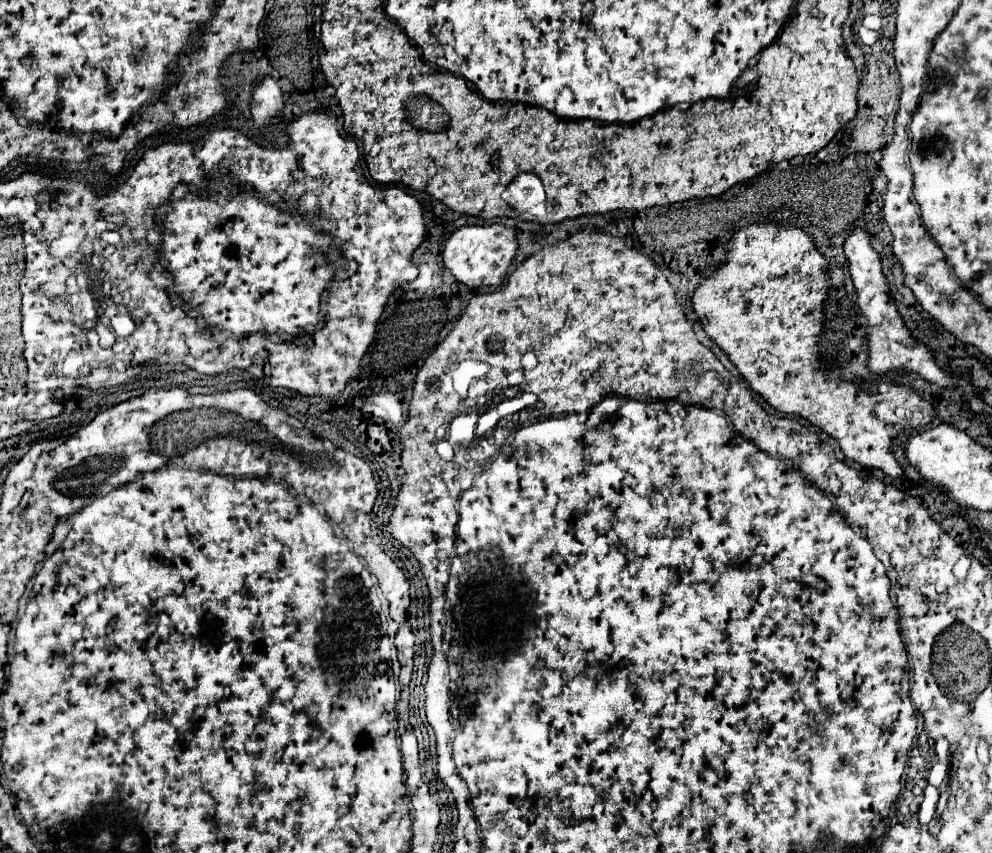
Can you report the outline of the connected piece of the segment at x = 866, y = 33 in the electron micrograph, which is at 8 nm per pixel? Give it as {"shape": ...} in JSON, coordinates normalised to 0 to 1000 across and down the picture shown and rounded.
{"shape":[[[868,30],[865,35],[865,43],[874,54],[881,53],[886,47],[887,40],[884,36]]]}

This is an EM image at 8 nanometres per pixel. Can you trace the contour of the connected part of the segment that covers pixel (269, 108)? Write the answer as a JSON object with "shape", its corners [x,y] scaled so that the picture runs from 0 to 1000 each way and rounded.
{"shape":[[[266,89],[258,98],[252,117],[252,129],[258,150],[266,150],[276,134],[284,134],[284,127],[286,127],[286,115],[282,101],[278,98],[276,91]]]}

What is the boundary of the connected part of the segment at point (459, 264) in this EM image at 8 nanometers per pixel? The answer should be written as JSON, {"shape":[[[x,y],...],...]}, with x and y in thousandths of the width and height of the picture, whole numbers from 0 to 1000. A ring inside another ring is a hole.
{"shape":[[[494,263],[494,265],[466,265],[462,267],[448,288],[446,302],[448,312],[458,321],[458,326],[466,333],[470,333],[476,340],[482,340],[486,335],[504,335],[510,326],[510,319],[520,300],[522,293],[522,279],[518,267],[510,267],[506,263]]]}

